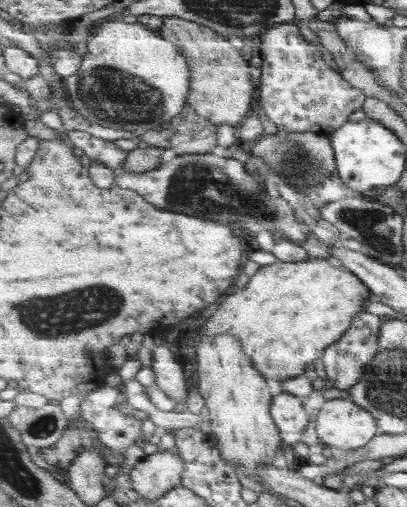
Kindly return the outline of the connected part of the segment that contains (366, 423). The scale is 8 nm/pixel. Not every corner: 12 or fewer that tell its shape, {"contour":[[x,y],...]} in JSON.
{"contour":[[350,398],[327,400],[320,437],[348,451],[379,434],[378,418]]}

